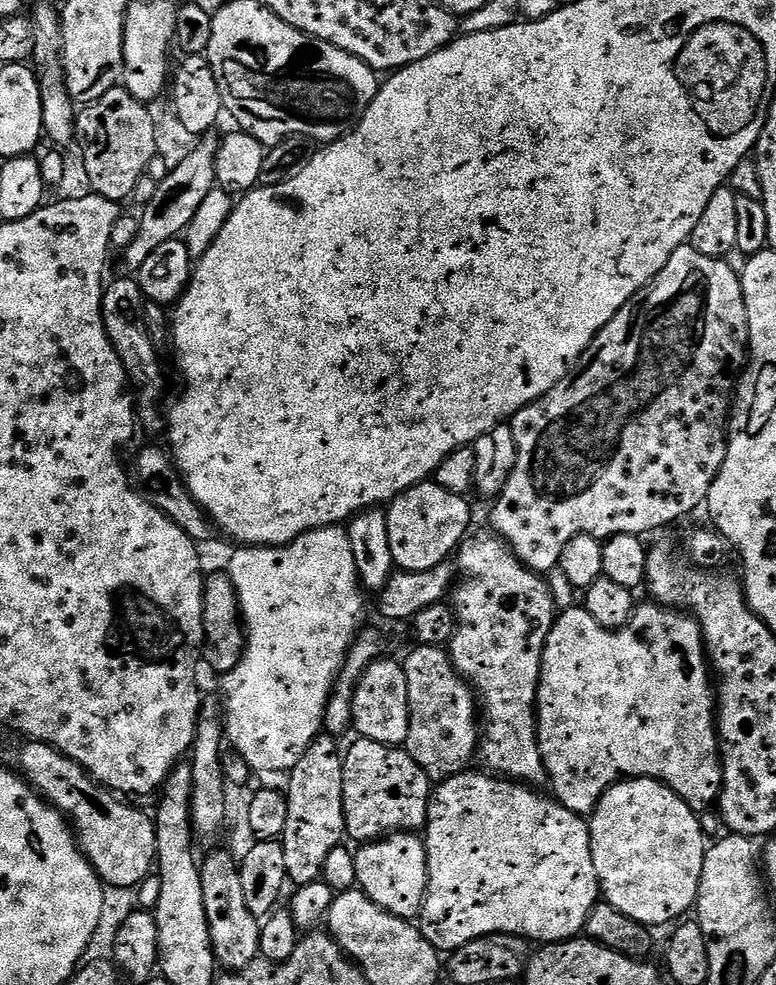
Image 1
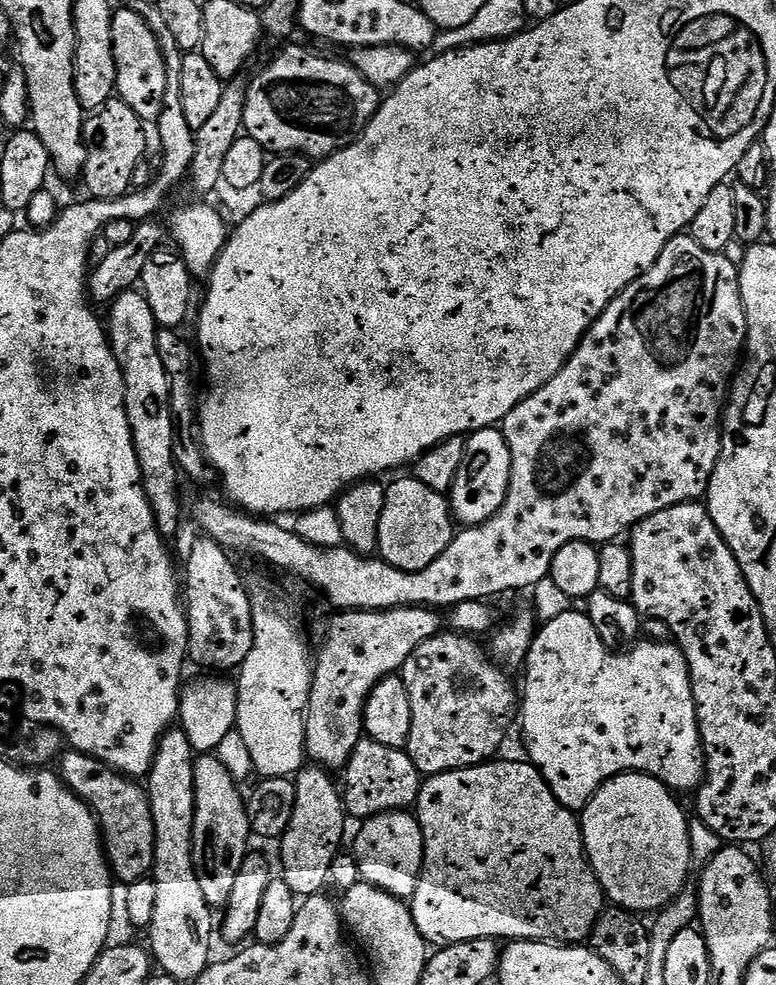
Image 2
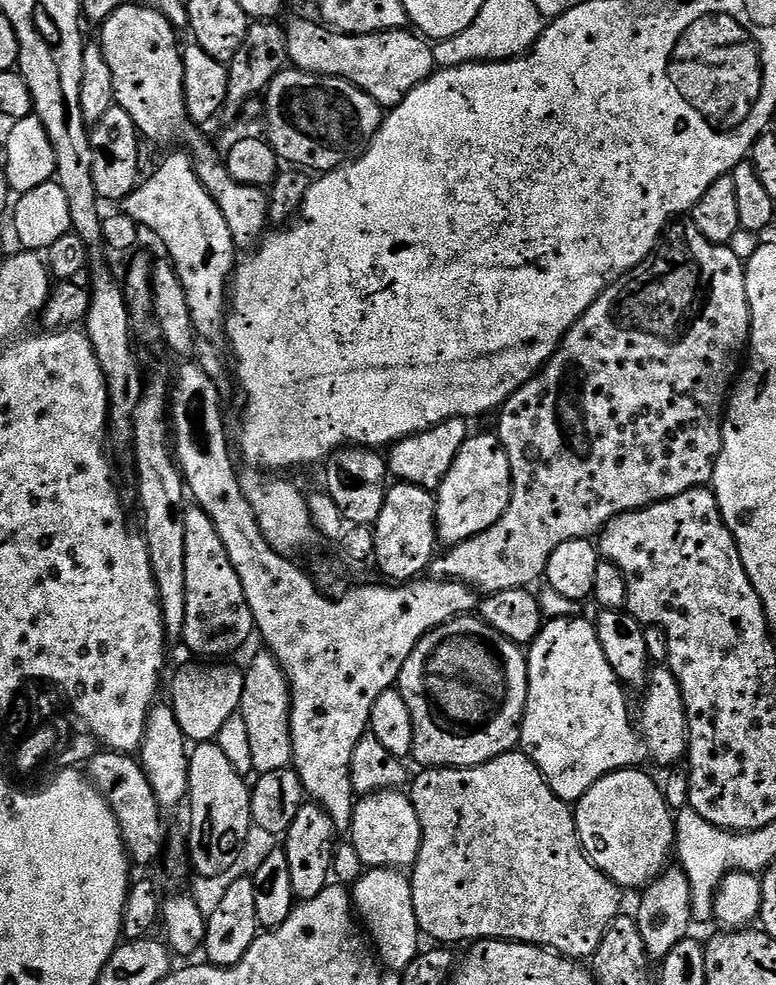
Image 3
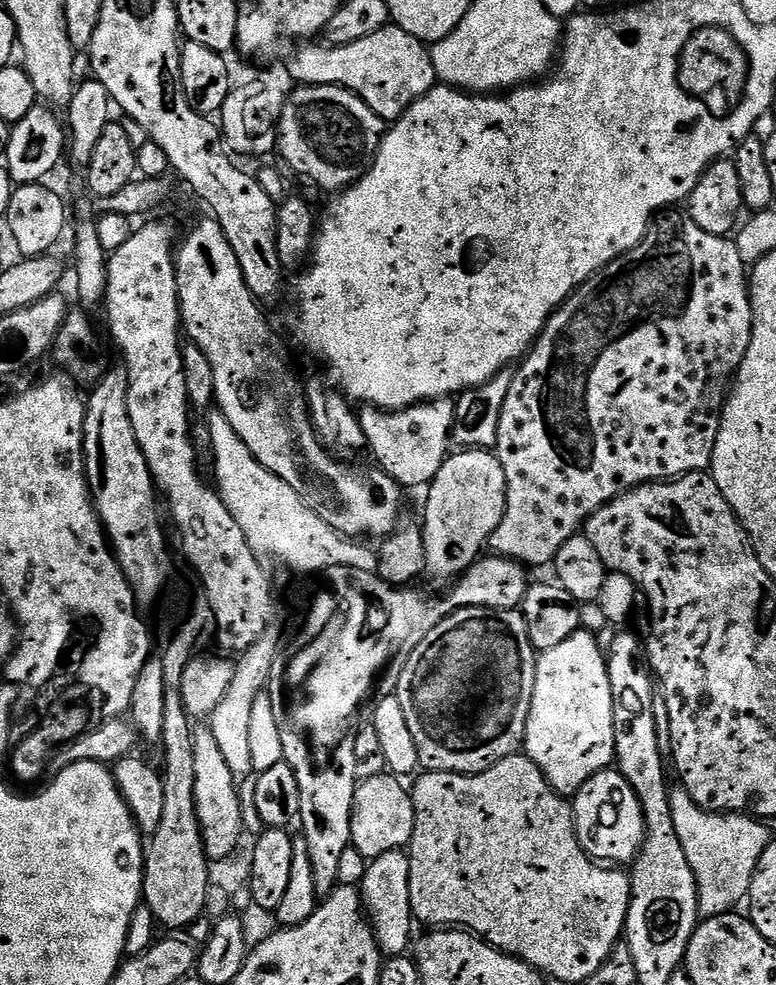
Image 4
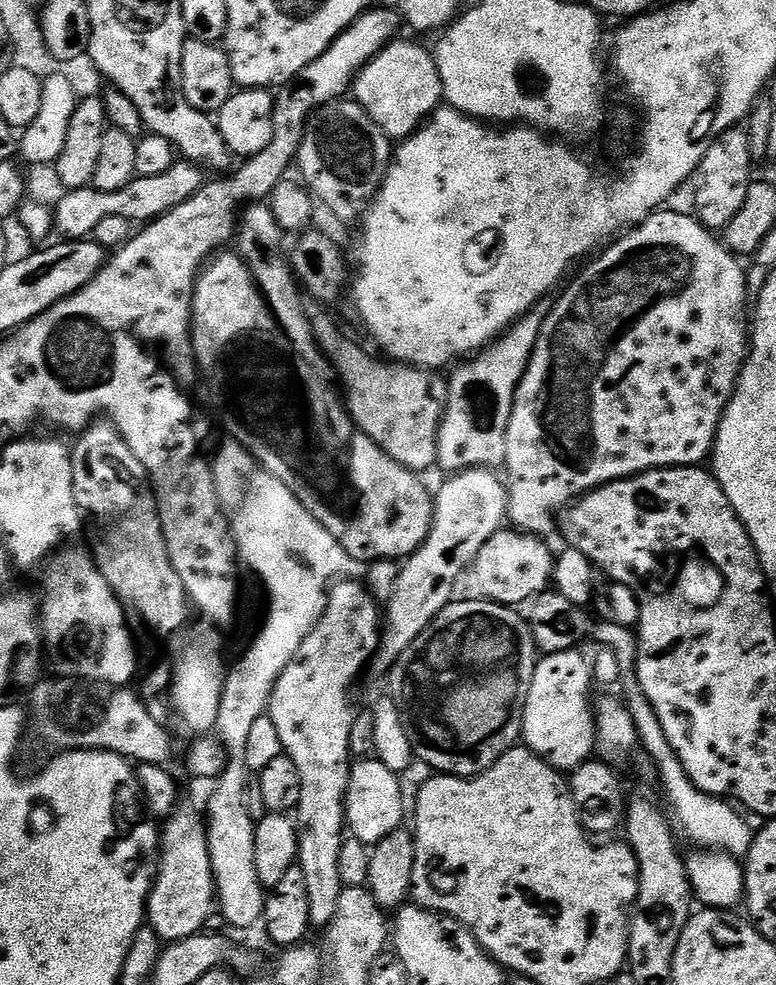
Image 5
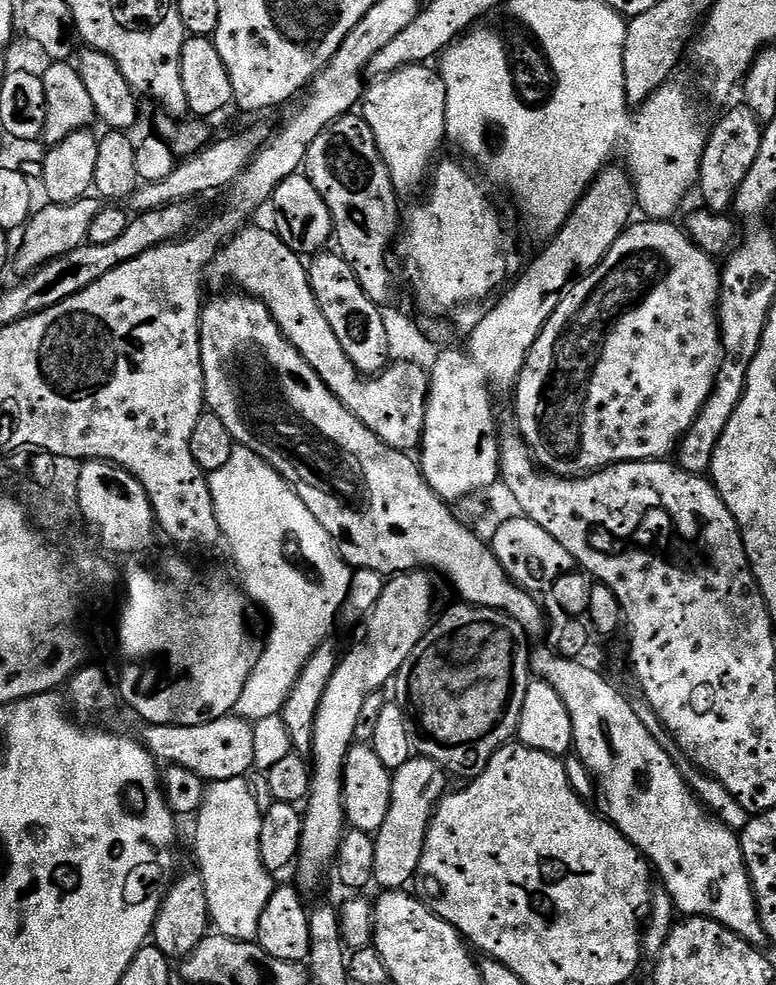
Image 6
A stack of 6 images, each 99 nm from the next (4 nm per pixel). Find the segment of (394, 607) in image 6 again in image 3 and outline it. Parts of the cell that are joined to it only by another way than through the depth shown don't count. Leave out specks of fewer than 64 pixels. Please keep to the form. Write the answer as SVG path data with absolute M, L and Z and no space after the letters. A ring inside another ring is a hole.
M469 435L467 442L458 450L454 466L446 474L440 487L435 489L436 535L444 546L460 544L463 540L482 534L506 510L512 497L512 471L510 458L500 445L499 435Z

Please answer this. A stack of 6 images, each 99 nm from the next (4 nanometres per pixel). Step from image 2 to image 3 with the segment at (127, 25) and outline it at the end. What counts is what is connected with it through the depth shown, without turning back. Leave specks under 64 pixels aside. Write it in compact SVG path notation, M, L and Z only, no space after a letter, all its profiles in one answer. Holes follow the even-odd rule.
M133 2L114 10L99 31L98 43L114 78L115 103L130 114L137 132L145 141L176 146L181 140L185 144L181 145L190 153L192 167L202 186L206 186L210 198L218 202L218 210L222 210L222 218L226 218L226 226L230 226L237 249L251 249L265 235L270 224L268 197L265 189L251 188L230 178L230 170L221 153L219 156L215 146L204 140L200 133L203 131L188 119L184 105L184 57L181 49L176 49L177 29L160 12Z

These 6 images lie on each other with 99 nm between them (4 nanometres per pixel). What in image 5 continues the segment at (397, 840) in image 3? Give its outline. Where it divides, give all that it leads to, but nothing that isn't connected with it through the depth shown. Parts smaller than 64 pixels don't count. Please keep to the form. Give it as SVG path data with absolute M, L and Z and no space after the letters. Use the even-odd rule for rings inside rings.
M360 758L351 765L344 799L344 818L347 831L355 839L375 846L403 825L400 823L404 820L404 792L400 789L400 780L397 773L386 770L386 766L375 758Z

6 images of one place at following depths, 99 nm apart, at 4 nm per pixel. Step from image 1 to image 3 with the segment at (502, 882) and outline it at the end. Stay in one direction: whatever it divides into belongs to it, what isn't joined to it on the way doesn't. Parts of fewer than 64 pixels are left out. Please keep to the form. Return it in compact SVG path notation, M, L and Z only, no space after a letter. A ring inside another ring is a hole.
M513 750L473 768L430 768L421 773L416 781L411 781L413 784L410 789L412 805L420 819L422 830L420 853L410 869L414 914L418 918L421 933L427 939L429 936L432 942L439 942L444 946L456 946L459 940L510 940L518 944L538 944L542 948L551 948L577 962L591 958L598 950L598 942L602 942L602 934L606 934L606 926L610 926L615 916L621 915L622 890L588 861L588 855L580 844L580 836L576 833L573 809L566 801L559 800L554 790L550 790L546 778L538 770L538 766L534 766L532 759L519 750Z

